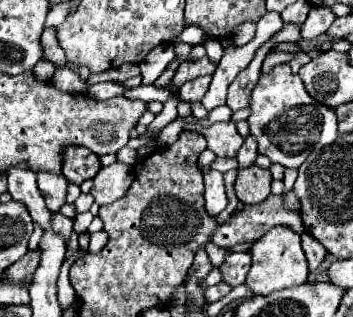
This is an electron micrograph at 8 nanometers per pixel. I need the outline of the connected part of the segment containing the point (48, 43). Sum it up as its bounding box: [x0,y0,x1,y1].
[41,29,67,67]

